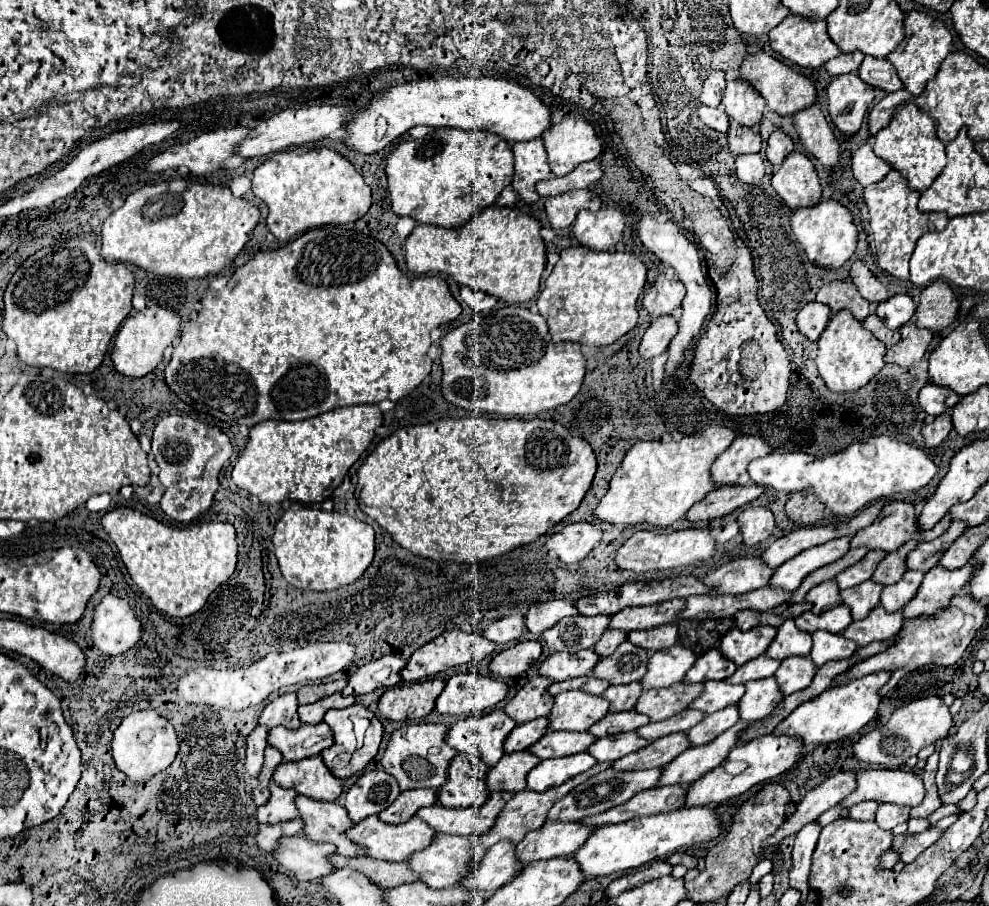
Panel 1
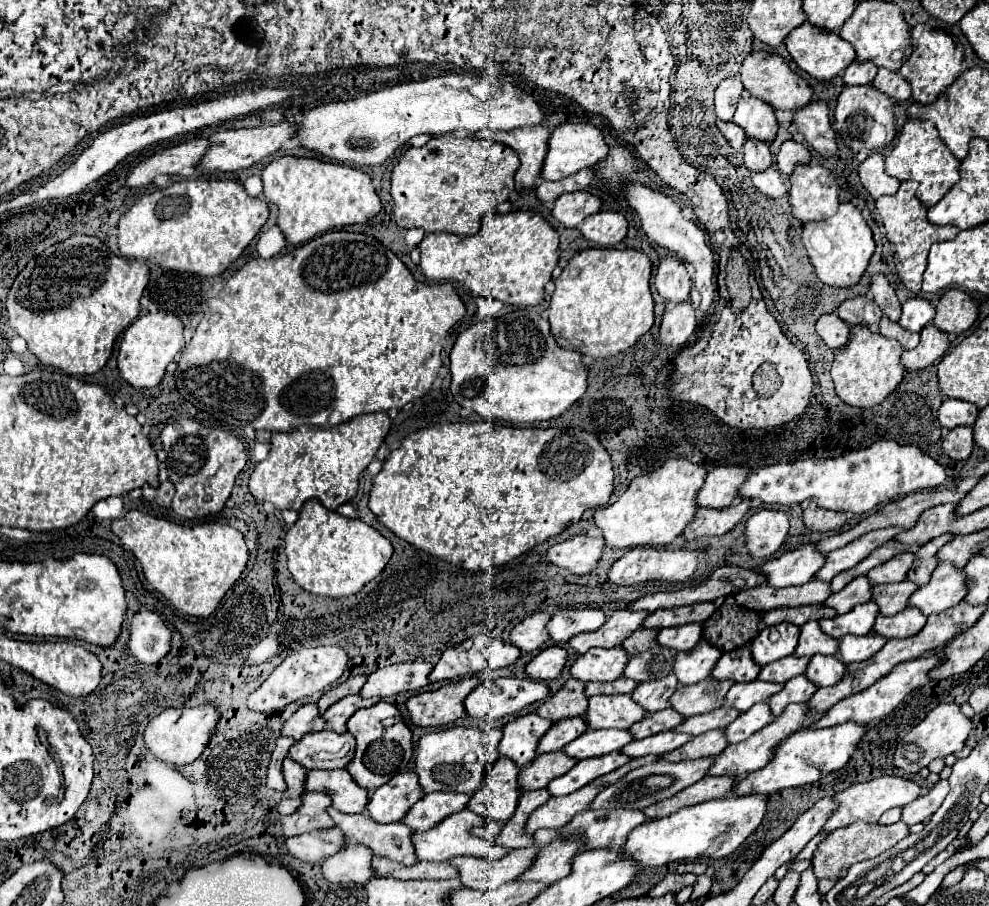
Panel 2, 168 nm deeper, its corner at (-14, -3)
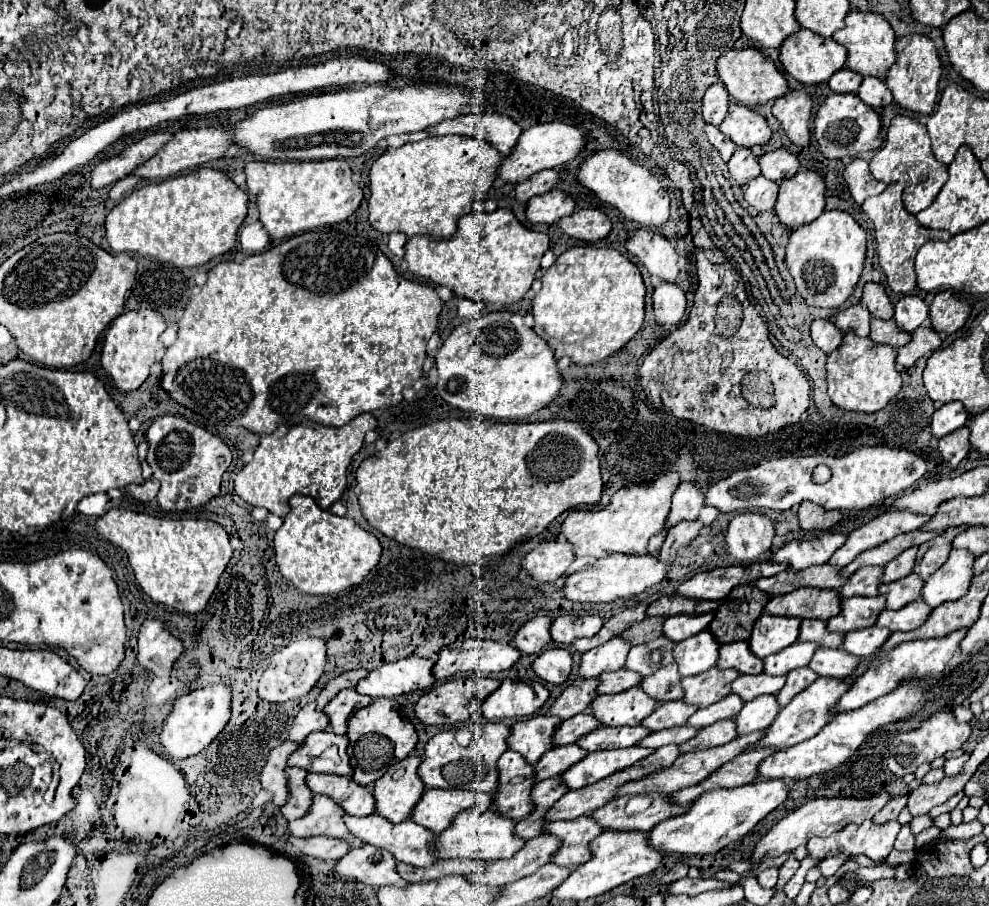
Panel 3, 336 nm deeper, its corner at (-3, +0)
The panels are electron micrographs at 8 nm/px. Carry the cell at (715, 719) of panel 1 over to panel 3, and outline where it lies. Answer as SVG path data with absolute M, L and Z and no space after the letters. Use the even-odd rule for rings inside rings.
M760 696L754 698L750 702L744 704L744 708L740 710L740 714L736 716L736 732L740 736L750 734L750 732L758 732L758 730L766 730L772 720L776 718L776 714L780 712L776 698L774 696Z

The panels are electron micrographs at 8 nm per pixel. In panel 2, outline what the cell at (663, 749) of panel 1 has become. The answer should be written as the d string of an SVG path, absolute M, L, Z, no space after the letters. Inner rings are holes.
M713 729L713 731L707 731L707 733L701 733L701 735L693 737L683 747L663 755L663 759L667 759L667 761L683 761L683 759L715 757L715 755L723 753L723 749L727 745L729 745L729 741L725 737L725 731L723 729Z

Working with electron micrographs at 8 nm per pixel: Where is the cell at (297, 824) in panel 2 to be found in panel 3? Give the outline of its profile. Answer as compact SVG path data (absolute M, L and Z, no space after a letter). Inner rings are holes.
M316 794L312 798L310 810L302 818L288 822L288 832L292 836L300 836L300 838L306 838L306 836L342 838L350 846L362 846L362 842L348 832L342 816L344 816L344 812L340 812L340 808L328 796Z

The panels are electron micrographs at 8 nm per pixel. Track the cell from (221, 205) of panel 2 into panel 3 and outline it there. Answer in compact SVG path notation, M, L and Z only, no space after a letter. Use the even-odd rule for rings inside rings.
M200 168L194 174L174 176L134 190L128 198L116 204L106 216L106 238L114 252L156 258L160 262L178 268L198 268L206 264L210 258L220 256L234 246L238 228L246 218L246 214L248 214L248 194L240 190L224 172L214 168Z

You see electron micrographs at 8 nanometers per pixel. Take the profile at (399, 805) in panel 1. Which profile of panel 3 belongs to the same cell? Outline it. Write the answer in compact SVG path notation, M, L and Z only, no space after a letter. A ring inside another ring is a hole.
M426 790L418 804L414 806L410 818L436 832L446 830L452 818L466 808L472 808L480 796L480 810L488 810L492 806L490 794L476 794L472 790Z

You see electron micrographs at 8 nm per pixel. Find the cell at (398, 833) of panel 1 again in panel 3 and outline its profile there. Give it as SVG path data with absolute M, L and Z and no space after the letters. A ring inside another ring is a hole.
M468 808L456 814L452 824L444 832L436 834L432 848L436 848L434 854L440 858L478 858L478 860L512 858L512 854L516 854L520 846L524 846L524 840L516 838L512 832L514 832L514 820L494 814L494 810L478 812L476 808Z

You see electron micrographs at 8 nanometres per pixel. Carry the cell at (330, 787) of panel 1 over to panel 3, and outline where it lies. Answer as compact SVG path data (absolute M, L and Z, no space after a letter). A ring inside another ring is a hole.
M310 772L306 776L306 784L314 794L326 794L336 800L336 804L352 816L368 816L374 812L372 792L364 786L356 786L348 776Z

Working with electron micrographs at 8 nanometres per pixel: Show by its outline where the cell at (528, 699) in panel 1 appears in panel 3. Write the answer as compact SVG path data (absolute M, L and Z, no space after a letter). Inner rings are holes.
M578 678L574 680L574 684L568 684L562 694L552 702L552 706L546 710L548 716L558 716L560 720L566 720L566 718L572 718L580 712L584 712L592 698L596 696L594 692L594 686L596 686L598 678Z

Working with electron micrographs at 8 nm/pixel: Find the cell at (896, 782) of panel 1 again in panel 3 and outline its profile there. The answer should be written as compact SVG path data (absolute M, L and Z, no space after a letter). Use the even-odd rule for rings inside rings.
M880 790L872 798L852 798L852 796L850 798L846 798L846 796L814 798L814 800L806 802L804 806L800 806L798 810L784 816L766 836L762 836L762 840L756 844L756 848L752 852L752 858L772 858L772 856L780 856L784 852L794 852L798 846L806 846L806 842L812 836L828 836L828 834L844 828L850 822L862 824L864 820L872 818L878 810L882 810L882 806L890 798L892 798L892 794L886 790Z

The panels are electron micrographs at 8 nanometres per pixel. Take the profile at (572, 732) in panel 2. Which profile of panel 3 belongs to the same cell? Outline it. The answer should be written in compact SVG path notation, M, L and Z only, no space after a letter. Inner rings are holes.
M576 714L576 716L564 720L558 726L558 730L552 736L552 742L554 742L554 746L574 744L576 738L580 738L580 736L596 730L598 726L600 726L600 722L596 722L594 716L590 716L590 714Z

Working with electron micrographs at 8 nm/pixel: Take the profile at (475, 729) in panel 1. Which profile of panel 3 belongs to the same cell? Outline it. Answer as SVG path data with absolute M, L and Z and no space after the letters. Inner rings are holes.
M532 716L510 726L510 736L506 738L508 750L524 756L528 764L536 764L538 758L552 748L552 734L562 720L552 716Z

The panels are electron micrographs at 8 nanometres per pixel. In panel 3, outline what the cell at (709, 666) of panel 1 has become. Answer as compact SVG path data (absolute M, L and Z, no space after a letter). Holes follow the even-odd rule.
M734 642L720 646L720 656L716 662L716 668L734 668L740 674L760 674L762 672L762 660L756 658L746 642Z

